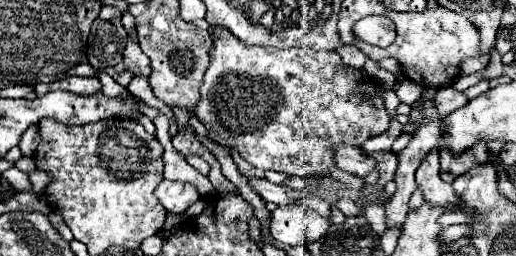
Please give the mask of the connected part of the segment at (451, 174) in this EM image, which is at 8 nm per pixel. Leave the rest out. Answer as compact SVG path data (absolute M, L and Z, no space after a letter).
M477 142L473 148L467 148L459 154L451 152L449 148L441 148L439 150L441 156L441 180L443 182L453 182L457 176L465 174L465 170L473 168L475 162L487 162L487 144L485 142Z

